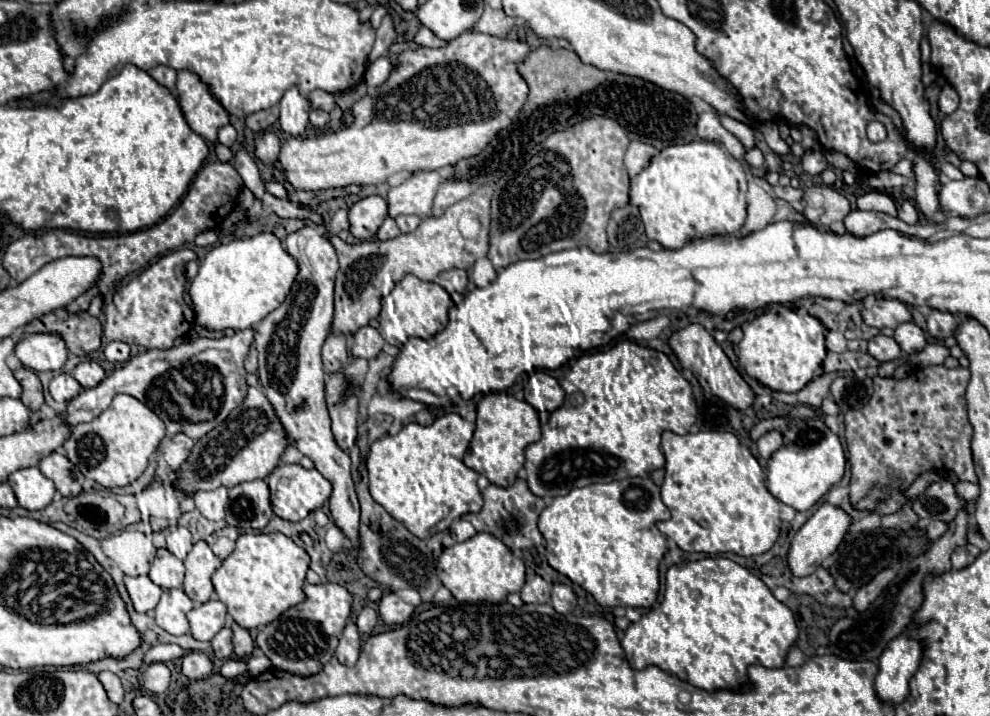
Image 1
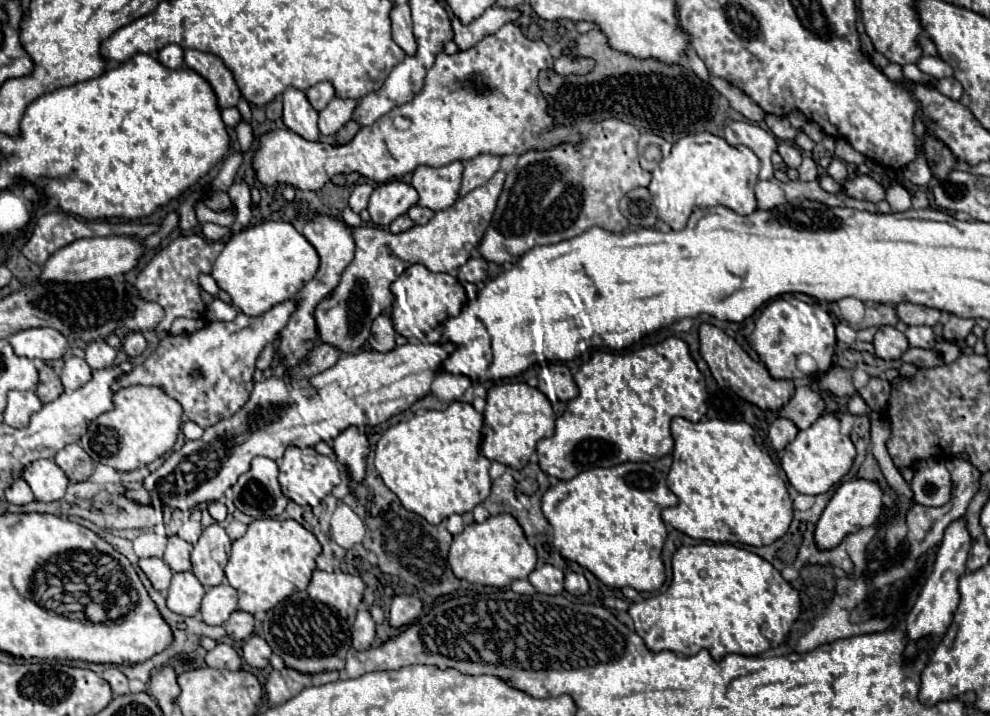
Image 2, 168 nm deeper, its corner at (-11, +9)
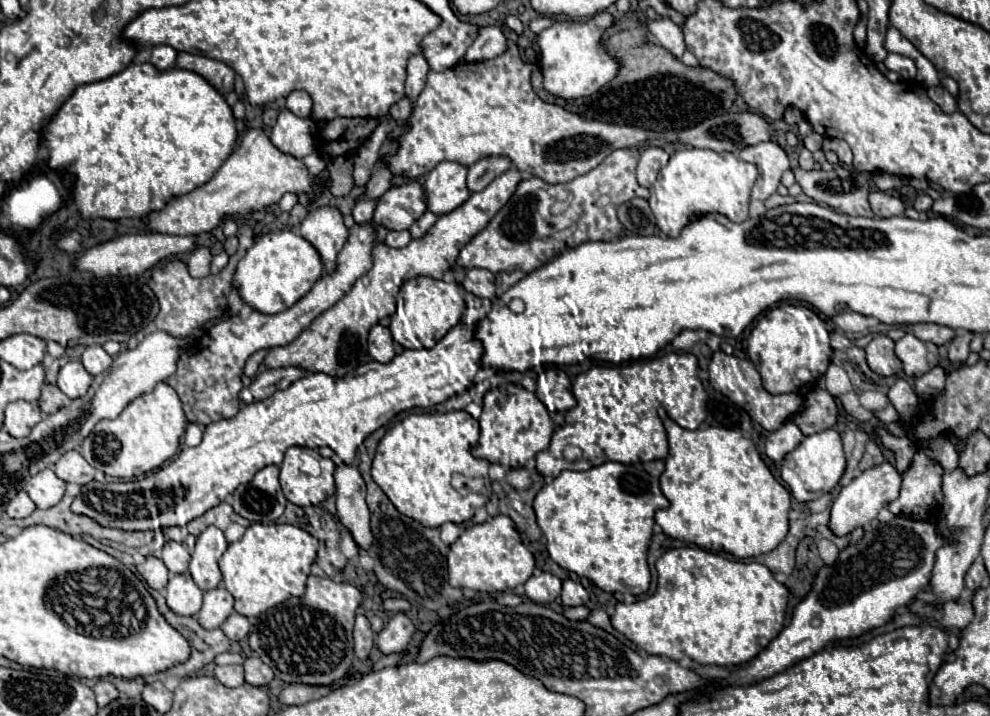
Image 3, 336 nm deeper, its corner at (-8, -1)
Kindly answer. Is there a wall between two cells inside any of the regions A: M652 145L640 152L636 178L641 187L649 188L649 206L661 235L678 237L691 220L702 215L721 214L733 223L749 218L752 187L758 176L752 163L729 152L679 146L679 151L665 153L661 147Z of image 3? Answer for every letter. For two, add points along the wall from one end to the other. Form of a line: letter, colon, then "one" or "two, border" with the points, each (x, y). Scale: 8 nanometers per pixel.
A: two, border (670, 153), (667, 162), (658, 171), (649, 188)

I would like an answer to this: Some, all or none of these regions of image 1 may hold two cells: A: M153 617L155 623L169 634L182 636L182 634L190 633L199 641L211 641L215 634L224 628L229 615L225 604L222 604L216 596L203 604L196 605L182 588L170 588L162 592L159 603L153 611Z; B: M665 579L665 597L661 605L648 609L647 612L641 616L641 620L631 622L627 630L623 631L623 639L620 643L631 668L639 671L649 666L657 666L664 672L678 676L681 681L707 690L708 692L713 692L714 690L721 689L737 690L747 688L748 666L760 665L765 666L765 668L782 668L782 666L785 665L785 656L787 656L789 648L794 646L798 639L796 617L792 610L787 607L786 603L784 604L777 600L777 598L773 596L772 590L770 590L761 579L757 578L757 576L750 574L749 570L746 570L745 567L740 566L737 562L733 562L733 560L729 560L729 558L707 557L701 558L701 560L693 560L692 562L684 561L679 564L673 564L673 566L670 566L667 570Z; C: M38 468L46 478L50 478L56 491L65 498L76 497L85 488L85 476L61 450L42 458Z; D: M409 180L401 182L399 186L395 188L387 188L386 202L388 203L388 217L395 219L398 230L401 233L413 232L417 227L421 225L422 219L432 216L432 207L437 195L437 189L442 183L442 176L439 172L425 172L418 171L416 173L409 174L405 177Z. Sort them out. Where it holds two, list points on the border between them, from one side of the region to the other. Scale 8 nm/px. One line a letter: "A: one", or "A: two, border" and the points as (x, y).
A: two, border (196, 605), (185, 615), (190, 632)
B: one
C: one
D: two, border (395, 218), (400, 214), (415, 214), (421, 219)

